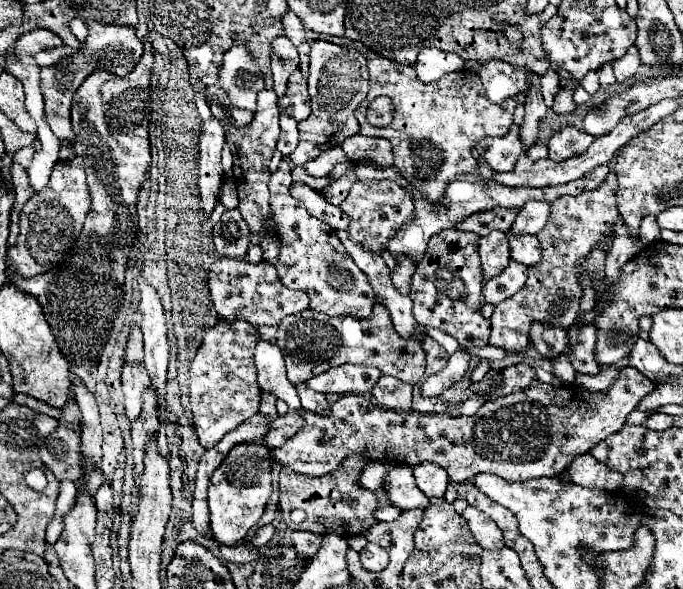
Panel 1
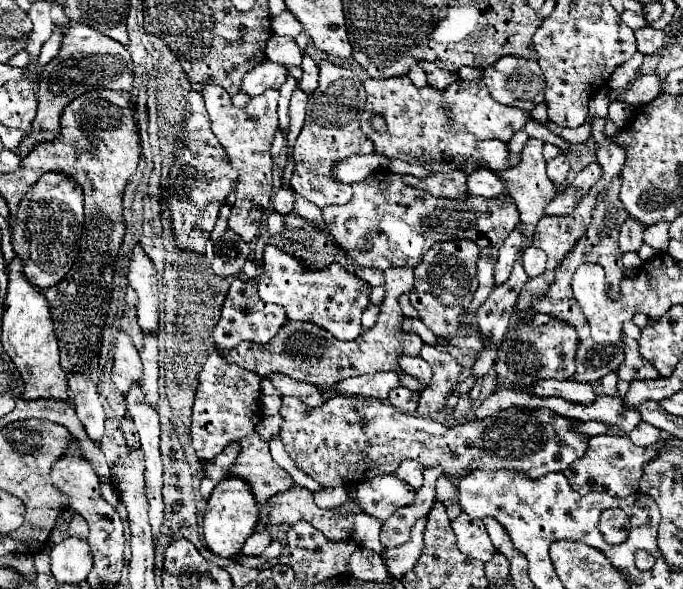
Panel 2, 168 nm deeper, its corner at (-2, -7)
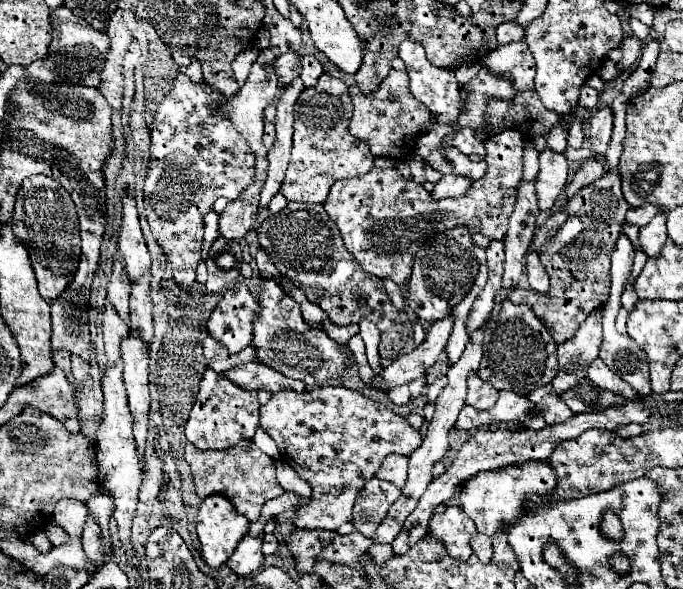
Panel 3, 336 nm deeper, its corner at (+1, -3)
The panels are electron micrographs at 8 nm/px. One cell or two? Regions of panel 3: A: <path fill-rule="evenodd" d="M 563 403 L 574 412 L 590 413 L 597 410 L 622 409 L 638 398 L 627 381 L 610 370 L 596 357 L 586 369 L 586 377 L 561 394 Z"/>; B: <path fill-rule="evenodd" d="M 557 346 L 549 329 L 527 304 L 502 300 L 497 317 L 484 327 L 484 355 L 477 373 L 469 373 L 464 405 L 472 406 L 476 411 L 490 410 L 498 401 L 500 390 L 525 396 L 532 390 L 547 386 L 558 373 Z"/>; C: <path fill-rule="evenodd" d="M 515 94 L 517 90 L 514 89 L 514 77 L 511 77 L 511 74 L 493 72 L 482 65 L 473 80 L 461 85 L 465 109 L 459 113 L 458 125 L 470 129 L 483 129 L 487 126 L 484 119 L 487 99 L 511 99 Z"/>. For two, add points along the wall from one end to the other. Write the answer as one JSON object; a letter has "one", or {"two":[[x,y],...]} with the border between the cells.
{"A":{"two":[[586,376],[596,385],[633,400]]},"B":{"two":[[477,373],[481,379],[488,381],[499,390]]},"C":"one"}

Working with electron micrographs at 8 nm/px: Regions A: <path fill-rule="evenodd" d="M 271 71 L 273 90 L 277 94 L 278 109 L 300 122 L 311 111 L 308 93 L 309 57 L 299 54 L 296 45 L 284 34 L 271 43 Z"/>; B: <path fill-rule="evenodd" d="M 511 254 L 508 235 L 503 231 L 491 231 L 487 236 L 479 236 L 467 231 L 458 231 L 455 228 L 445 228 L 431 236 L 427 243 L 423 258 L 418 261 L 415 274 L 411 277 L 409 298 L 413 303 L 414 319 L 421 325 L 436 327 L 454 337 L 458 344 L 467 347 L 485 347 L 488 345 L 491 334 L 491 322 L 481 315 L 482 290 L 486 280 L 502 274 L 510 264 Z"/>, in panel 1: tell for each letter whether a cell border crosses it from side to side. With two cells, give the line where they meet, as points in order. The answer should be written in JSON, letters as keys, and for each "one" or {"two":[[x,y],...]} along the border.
{"A":{"two":[[300,54],[299,62],[286,82],[285,93],[278,98]]},"B":{"two":[[481,237],[478,241],[477,252],[480,269],[485,280]]}}

